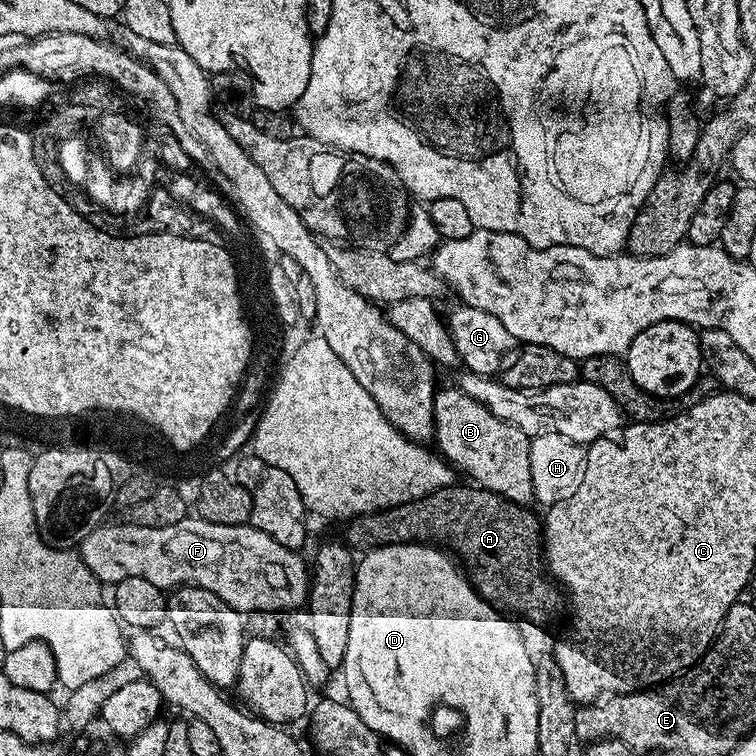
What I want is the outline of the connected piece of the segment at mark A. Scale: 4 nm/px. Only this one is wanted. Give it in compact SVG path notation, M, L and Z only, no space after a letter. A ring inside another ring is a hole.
M457 482L408 504L353 519L347 543L356 550L371 550L382 544L439 546L454 554L472 587L489 604L504 610L513 608L532 624L558 619L560 611L565 611L566 596L546 571L541 517L535 516L531 507L505 500L489 488L468 484Z

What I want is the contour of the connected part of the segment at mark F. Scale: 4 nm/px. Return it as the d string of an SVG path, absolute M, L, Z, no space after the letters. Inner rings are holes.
M189 518L174 526L147 528L131 522L125 524L105 523L95 528L78 546L78 555L96 579L104 586L121 584L126 578L146 578L155 588L175 590L185 586L210 590L218 594L234 610L242 614L274 612L283 614L287 608L303 609L310 591L310 568L304 565L299 551L282 546L251 523L238 526L222 526L199 518Z

